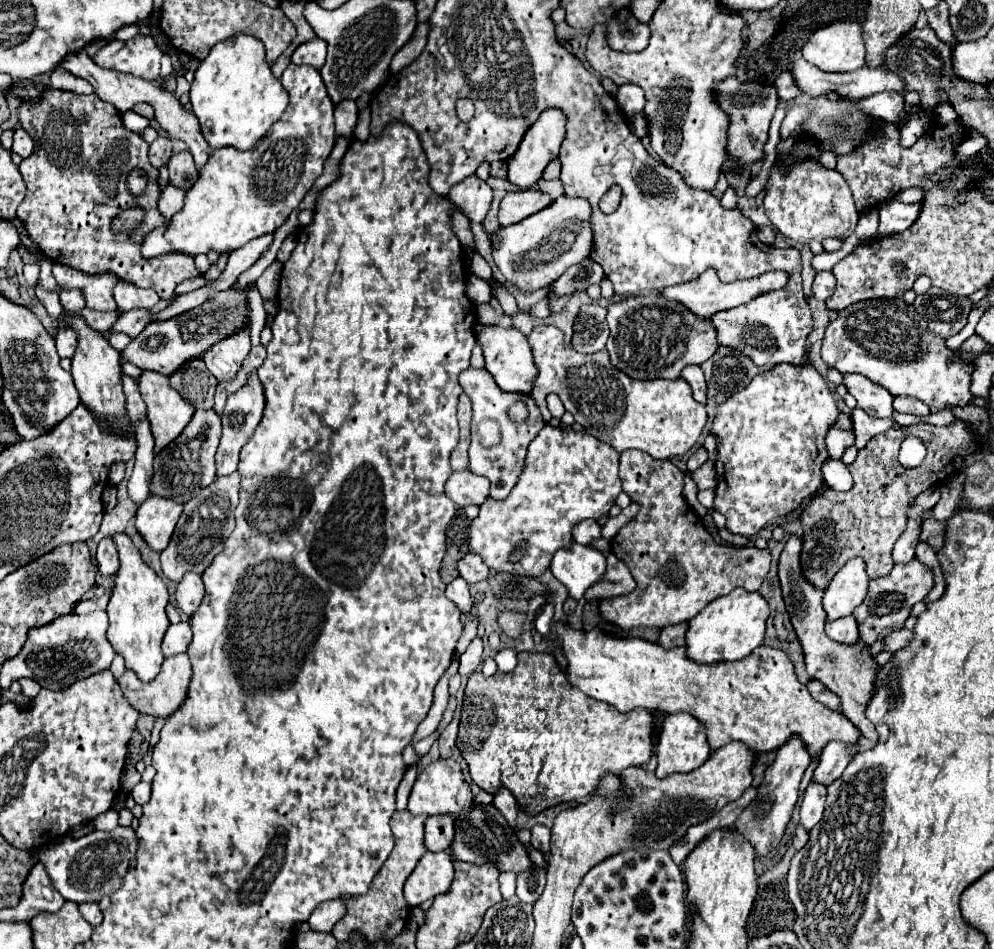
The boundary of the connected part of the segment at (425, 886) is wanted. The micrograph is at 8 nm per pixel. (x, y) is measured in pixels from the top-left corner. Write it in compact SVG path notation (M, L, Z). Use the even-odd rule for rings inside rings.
M426 852L404 884L404 896L410 906L420 906L450 888L454 878L450 852Z

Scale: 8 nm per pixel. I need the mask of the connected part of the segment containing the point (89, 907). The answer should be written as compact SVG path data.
M86 902L86 904L80 904L80 914L92 924L92 926L98 926L102 922L102 910L98 908L96 902Z

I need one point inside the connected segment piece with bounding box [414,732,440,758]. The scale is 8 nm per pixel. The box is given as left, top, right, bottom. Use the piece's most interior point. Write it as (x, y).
(423, 746)

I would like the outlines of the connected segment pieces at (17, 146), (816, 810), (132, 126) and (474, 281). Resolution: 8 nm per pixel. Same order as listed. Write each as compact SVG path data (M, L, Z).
M16 128L14 132L14 144L12 144L12 152L20 154L22 158L28 158L34 150L34 142L30 138L30 134L26 134L24 128Z
M812 780L810 786L804 792L802 806L800 806L800 824L808 832L822 820L824 802L826 802L826 786L818 784L816 780Z
M130 110L130 112L124 112L124 114L122 114L122 120L124 120L124 126L126 126L128 130L134 130L134 132L142 132L142 130L150 124L148 118L144 118L144 116L140 116L140 114L134 114L132 110Z
M474 274L468 276L466 280L466 290L468 290L468 298L474 300L474 304L482 304L482 302L488 302L490 300L490 284Z

